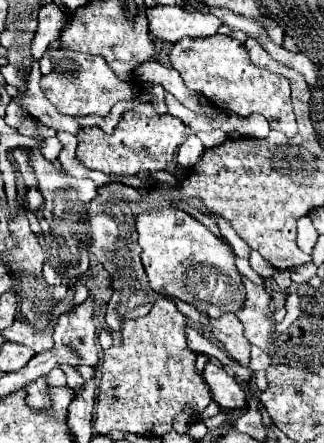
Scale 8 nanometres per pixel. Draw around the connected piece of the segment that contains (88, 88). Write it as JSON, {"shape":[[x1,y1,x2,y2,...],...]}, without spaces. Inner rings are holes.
{"shape":[[52,49,50,51,50,61,52,61,52,73,42,75,40,87,44,95,50,99,50,103,62,113,62,115,72,115,72,117,82,117,82,115,100,115,106,117,108,111,118,103,126,101,132,97,138,97,138,89,122,81,114,75,114,71,104,63,104,59,72,49]]}

